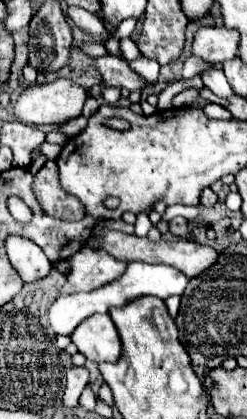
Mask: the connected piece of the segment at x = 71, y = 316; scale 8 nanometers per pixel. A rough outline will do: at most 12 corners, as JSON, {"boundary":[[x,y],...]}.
{"boundary":[[130,262],[94,292],[60,296],[54,334],[138,296],[184,294],[188,278],[171,266]]}

